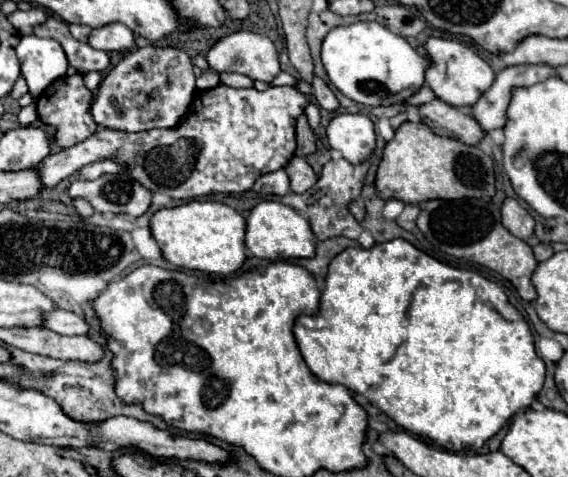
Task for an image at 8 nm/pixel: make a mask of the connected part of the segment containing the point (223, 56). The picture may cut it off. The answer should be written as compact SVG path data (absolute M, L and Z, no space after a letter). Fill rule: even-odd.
M233 32L225 38L221 38L215 46L211 46L211 50L207 52L207 62L215 72L237 72L237 74L245 74L253 80L261 80L271 84L277 74L281 72L279 68L279 58L277 58L277 50L273 46L273 42L267 36L261 34L253 34L253 32Z

